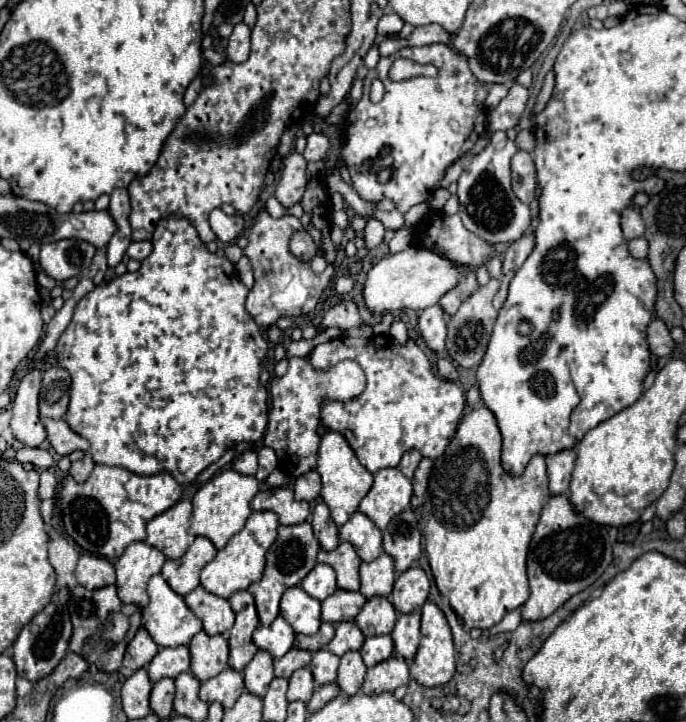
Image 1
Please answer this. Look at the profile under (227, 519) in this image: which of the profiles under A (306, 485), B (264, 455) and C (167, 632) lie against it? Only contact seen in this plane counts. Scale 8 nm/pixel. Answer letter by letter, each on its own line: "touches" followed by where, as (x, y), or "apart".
A: apart
B: touches (257, 479)
C: apart

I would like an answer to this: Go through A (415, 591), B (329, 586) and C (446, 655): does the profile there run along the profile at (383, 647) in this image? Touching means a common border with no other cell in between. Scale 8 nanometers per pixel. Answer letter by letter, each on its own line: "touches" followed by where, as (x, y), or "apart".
A: apart
B: apart
C: apart

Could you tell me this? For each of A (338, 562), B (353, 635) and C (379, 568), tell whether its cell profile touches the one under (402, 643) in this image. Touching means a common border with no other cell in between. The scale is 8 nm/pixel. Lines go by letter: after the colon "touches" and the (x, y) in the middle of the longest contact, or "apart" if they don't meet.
A: apart
B: apart
C: apart

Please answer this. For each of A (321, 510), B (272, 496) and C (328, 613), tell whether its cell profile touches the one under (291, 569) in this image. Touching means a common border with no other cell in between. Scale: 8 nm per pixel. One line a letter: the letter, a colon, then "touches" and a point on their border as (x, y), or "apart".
A: touches (314, 534)
B: touches (294, 524)
C: apart

